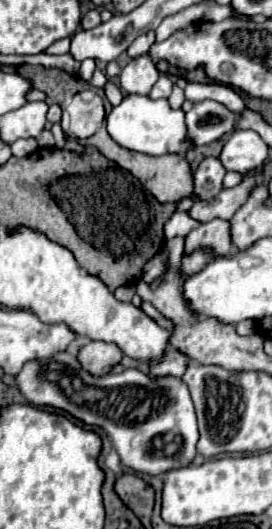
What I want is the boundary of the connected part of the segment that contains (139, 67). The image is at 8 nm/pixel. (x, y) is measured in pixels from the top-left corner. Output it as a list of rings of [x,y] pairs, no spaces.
[[[148,54],[134,58],[128,66],[122,68],[120,88],[126,94],[148,94],[152,86],[158,82],[160,72]]]

